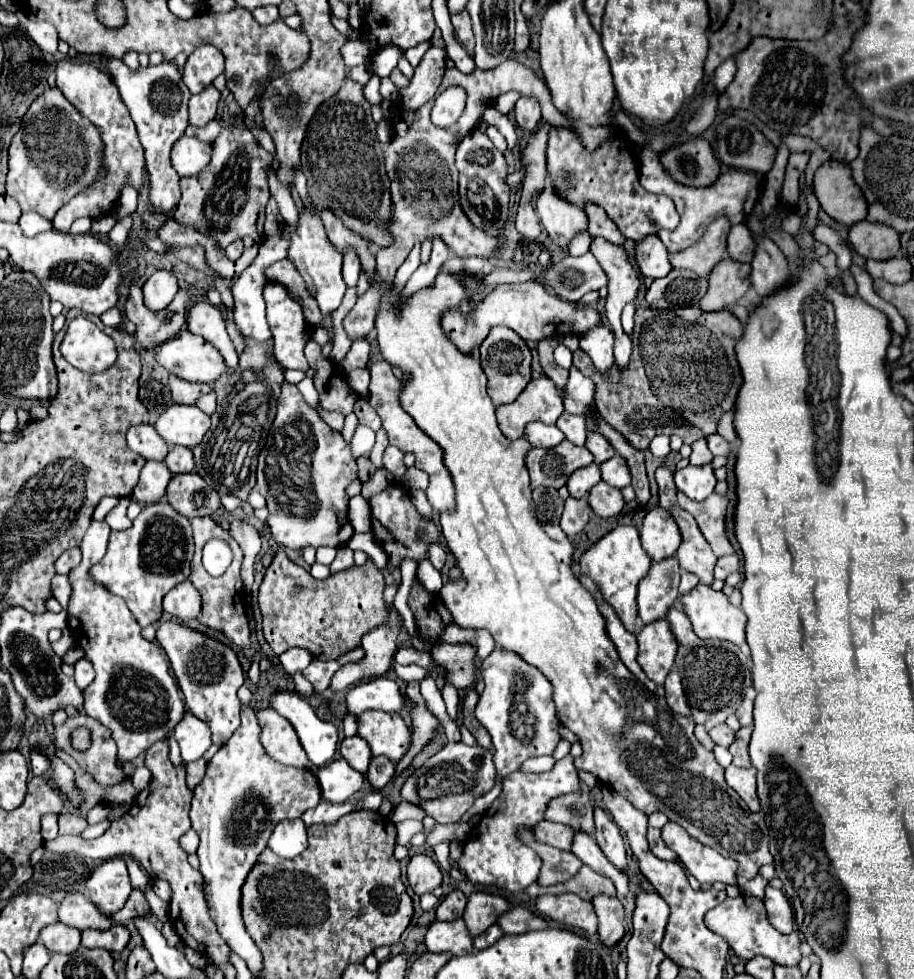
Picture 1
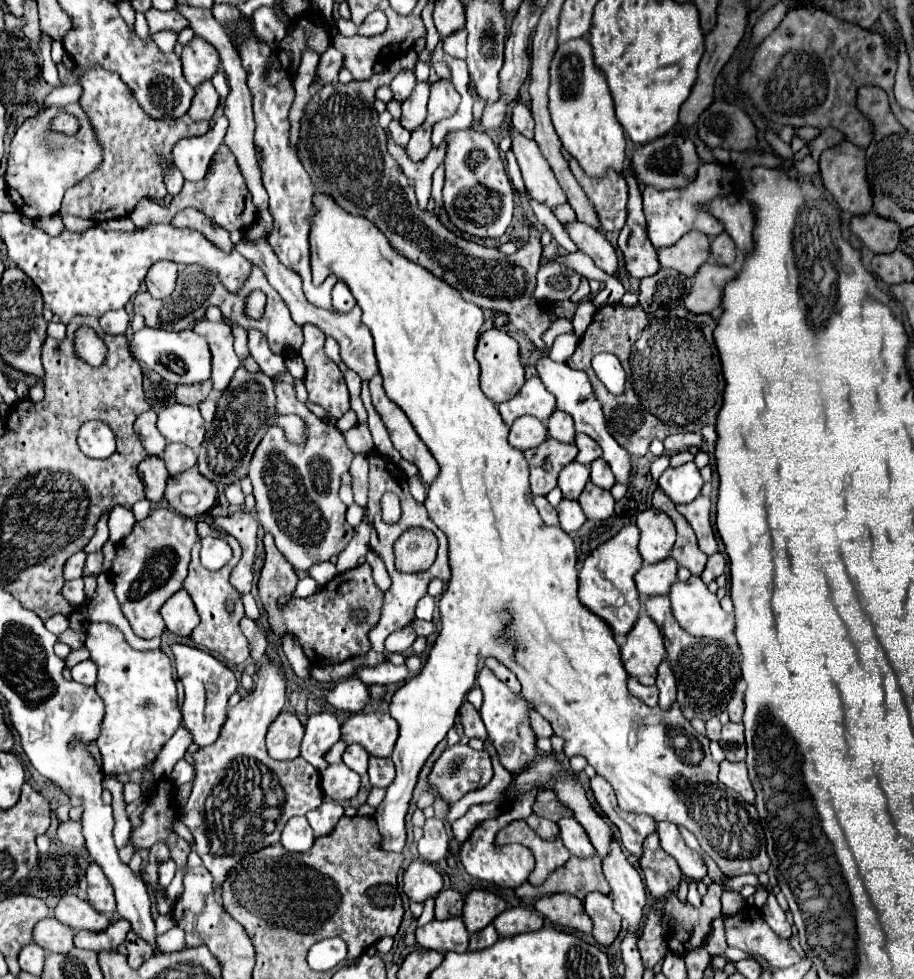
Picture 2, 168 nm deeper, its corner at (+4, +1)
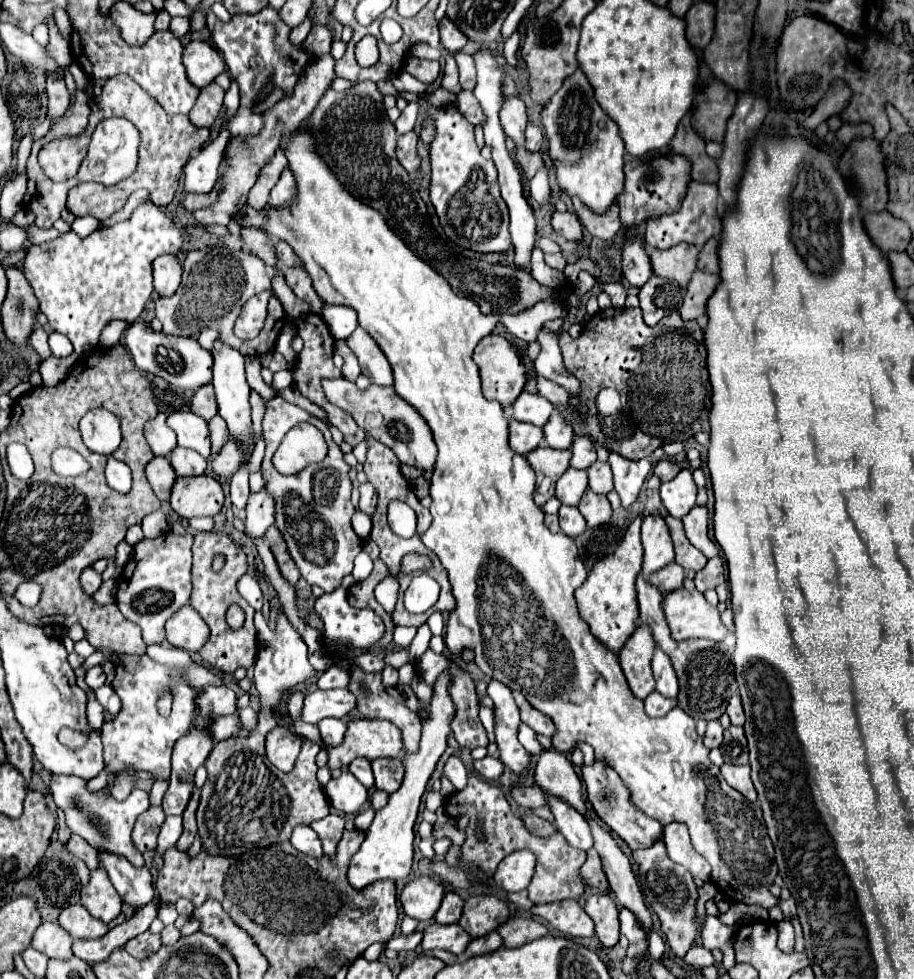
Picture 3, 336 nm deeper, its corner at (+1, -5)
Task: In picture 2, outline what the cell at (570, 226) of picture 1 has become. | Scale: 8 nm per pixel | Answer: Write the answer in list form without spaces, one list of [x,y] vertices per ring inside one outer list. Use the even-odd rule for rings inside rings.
[[[510,128],[510,138],[512,138],[512,150],[518,158],[518,166],[522,170],[528,196],[540,204],[546,204],[548,208],[566,204],[568,202],[566,194],[560,188],[546,160],[542,158],[536,142],[514,132],[514,128]]]

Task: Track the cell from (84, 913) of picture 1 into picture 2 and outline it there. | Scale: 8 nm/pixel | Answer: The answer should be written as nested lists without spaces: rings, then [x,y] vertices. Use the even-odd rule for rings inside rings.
[[[66,894],[60,898],[58,906],[54,908],[54,916],[74,928],[74,930],[106,930],[110,926],[110,918],[106,914],[96,912],[86,900],[80,900],[74,894]]]

